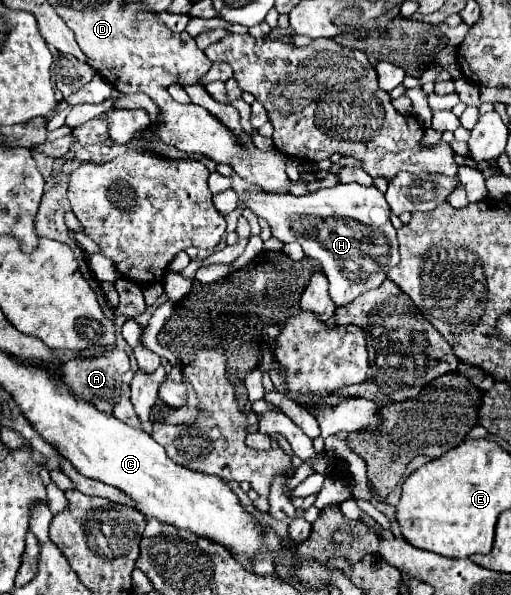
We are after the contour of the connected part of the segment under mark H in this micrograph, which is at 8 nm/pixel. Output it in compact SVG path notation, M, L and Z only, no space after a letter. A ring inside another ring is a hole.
M338 184L304 196L246 190L244 204L256 216L266 218L272 236L282 242L298 242L306 256L322 264L330 282L330 298L336 306L346 306L360 294L378 288L400 260L396 230L390 224L390 208L376 186ZM360 224L368 228L360 228Z

